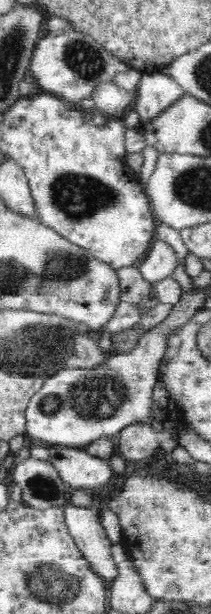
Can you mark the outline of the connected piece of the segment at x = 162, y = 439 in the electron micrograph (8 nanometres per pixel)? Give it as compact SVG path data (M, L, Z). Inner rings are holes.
M148 422L129 423L119 431L117 447L119 456L127 461L138 462L145 457L152 457L156 453L169 454L172 449L179 445L176 432L154 428Z

